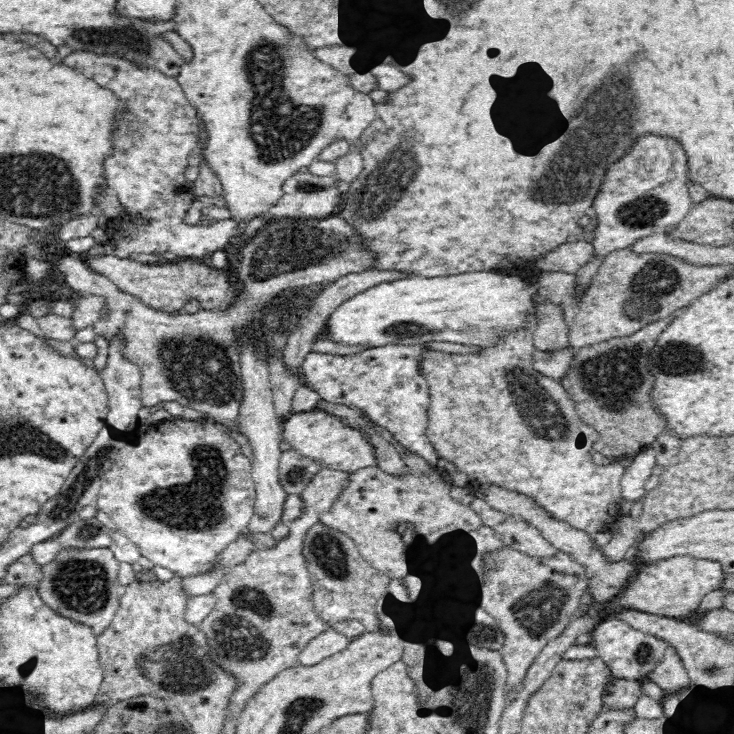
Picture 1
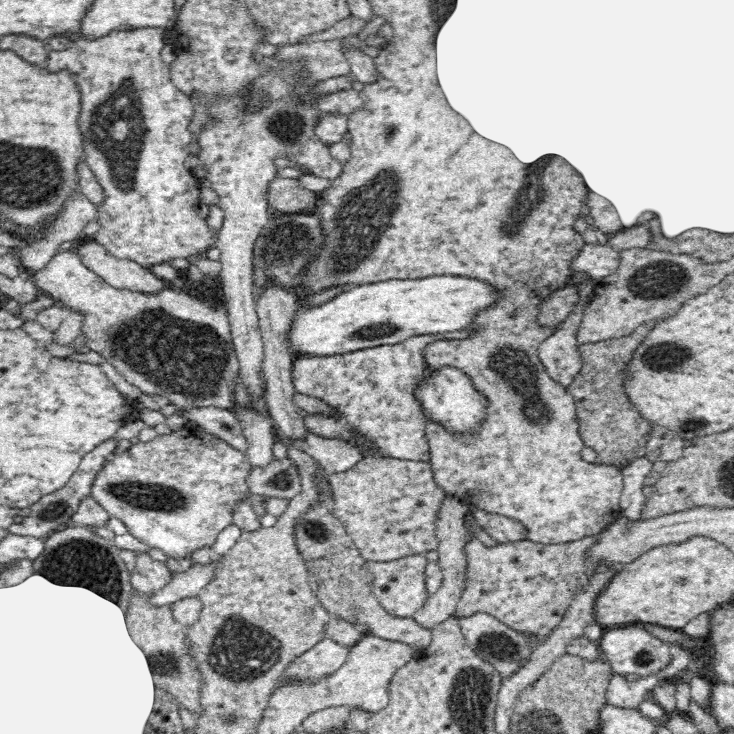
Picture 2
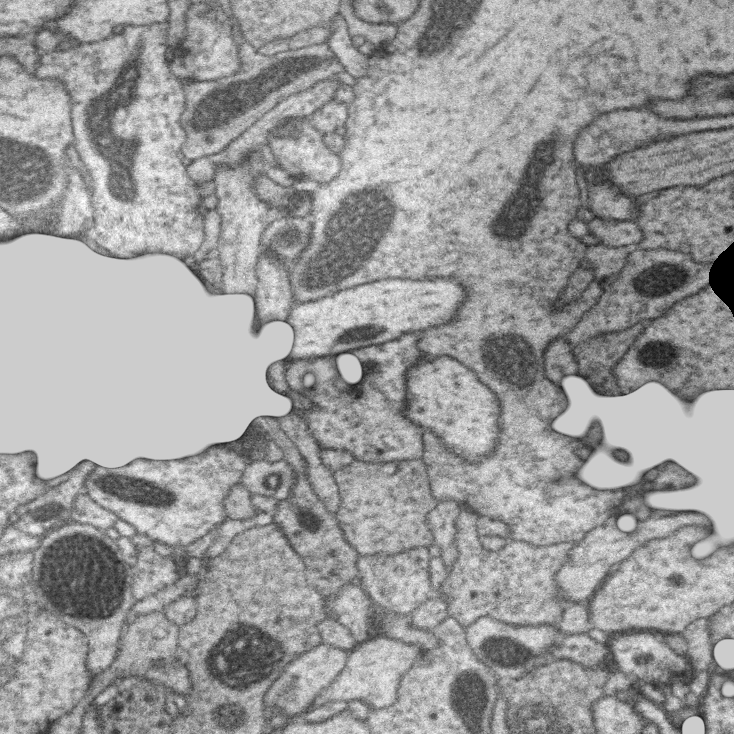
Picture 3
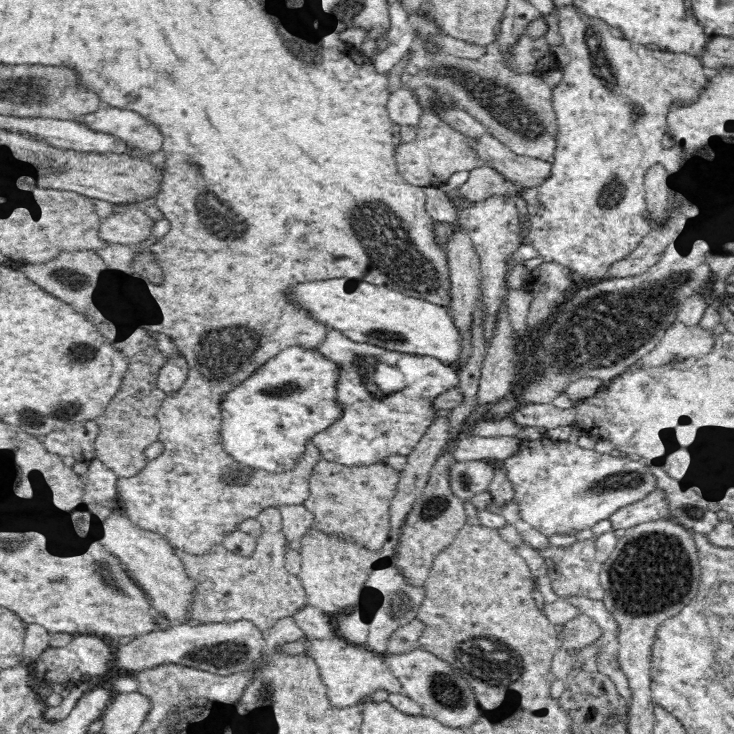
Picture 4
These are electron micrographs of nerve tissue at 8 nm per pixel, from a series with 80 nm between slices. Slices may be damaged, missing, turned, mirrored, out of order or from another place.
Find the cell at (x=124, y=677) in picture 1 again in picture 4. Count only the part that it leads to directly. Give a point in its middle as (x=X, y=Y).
(x=581, y=631)

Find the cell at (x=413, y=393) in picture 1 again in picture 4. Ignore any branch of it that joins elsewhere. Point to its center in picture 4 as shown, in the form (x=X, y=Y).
(x=387, y=399)

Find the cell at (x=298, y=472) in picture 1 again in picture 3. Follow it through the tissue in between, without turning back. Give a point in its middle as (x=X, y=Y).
(x=275, y=479)

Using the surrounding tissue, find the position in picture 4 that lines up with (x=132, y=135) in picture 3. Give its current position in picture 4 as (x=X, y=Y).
(x=601, y=135)

